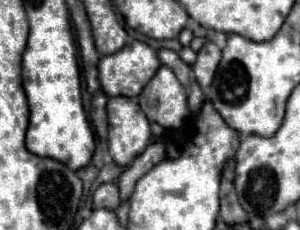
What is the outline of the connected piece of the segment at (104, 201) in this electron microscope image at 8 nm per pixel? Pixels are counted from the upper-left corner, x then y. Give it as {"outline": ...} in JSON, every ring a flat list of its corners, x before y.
{"outline":[[101,184,93,194,93,206,95,208,117,210,119,204,121,204,121,196,119,196,117,184]]}

